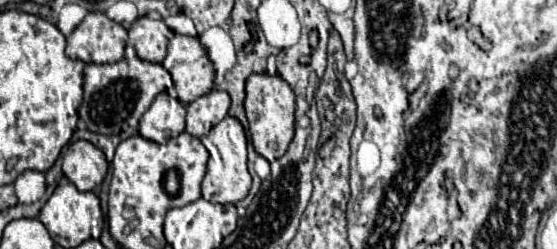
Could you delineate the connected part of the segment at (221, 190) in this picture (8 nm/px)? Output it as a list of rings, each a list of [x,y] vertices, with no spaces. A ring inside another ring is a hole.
[[[225,116],[201,138],[201,142],[209,152],[207,172],[201,185],[202,197],[209,202],[237,204],[251,190],[251,174],[247,170],[247,136],[241,122],[233,120],[233,116]]]

